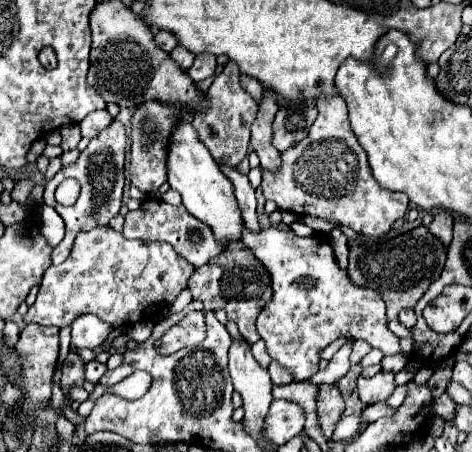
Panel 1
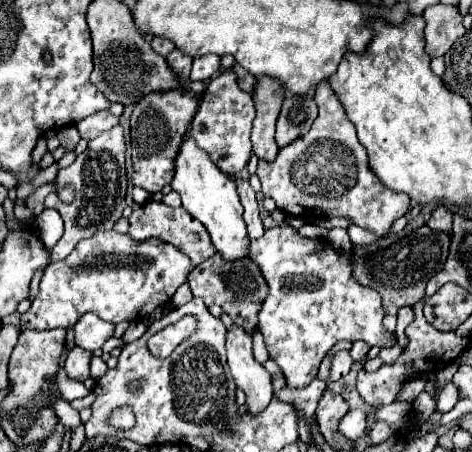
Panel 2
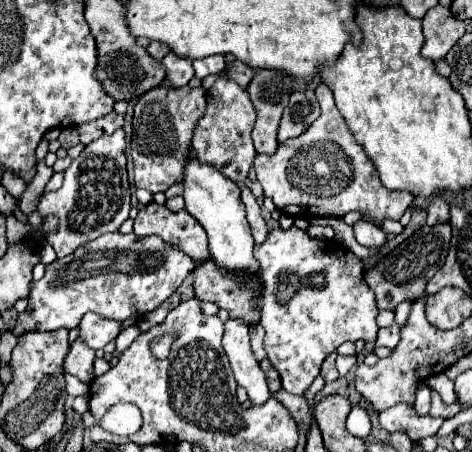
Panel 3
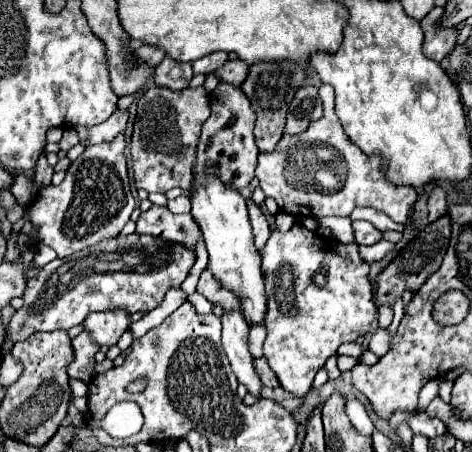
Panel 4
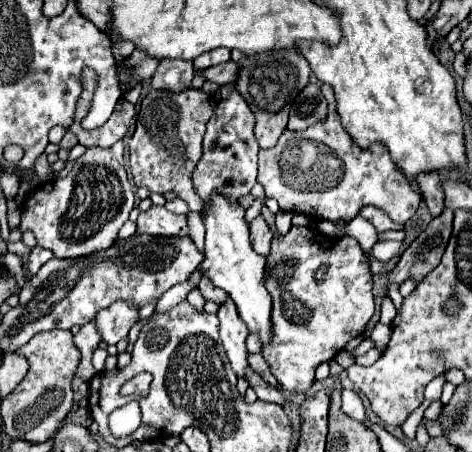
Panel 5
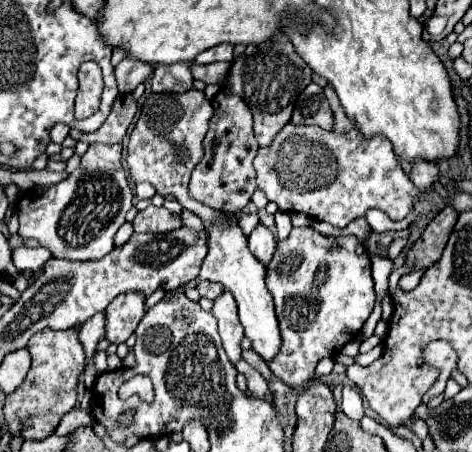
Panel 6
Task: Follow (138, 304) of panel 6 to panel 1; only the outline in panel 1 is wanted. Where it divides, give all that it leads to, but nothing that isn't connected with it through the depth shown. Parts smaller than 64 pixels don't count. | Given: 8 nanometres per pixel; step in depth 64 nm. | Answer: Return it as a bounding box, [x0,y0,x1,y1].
[70,314,112,350]

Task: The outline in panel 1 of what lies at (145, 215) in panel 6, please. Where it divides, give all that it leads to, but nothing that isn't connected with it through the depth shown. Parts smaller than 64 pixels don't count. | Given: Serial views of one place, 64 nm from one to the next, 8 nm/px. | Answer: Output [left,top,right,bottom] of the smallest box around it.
[122,198,224,268]

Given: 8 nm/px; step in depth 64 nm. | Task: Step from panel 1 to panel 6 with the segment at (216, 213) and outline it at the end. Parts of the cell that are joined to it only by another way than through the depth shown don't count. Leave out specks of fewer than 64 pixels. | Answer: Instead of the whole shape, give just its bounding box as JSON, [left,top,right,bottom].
[198,210,280,362]

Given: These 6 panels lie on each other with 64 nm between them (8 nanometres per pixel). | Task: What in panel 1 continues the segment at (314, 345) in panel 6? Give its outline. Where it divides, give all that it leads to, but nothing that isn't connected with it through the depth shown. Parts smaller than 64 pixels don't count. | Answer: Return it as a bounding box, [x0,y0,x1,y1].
[240,224,402,380]

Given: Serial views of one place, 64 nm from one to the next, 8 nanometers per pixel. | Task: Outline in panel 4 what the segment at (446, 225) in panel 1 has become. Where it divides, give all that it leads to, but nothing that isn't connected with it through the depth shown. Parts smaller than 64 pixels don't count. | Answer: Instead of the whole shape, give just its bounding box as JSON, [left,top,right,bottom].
[428,186,448,222]

